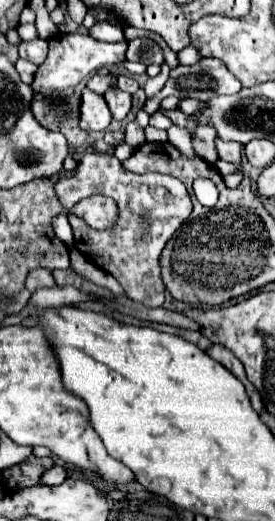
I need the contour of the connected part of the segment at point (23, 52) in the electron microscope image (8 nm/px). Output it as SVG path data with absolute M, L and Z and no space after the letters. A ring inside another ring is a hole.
M43 39L21 41L19 43L19 57L25 61L31 61L35 65L41 65L47 57L47 41L43 41Z

